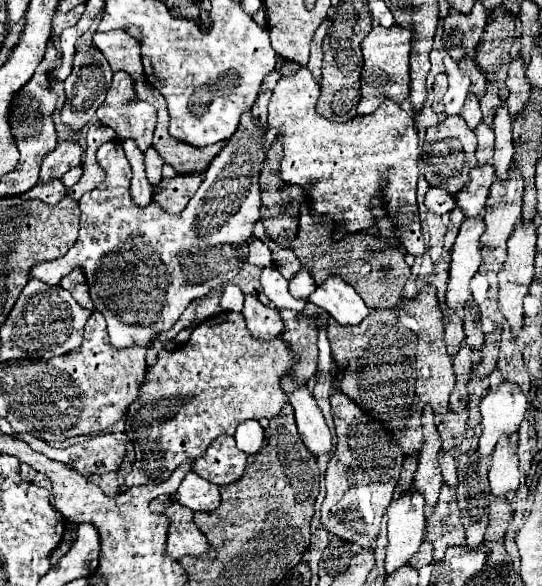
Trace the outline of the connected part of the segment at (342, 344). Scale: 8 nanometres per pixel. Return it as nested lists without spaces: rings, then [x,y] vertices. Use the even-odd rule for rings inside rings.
[[[423,287],[413,299],[403,299],[393,309],[371,309],[369,317],[355,327],[343,327],[329,319],[327,337],[333,359],[339,367],[347,367],[339,383],[343,393],[367,407],[367,413],[395,435],[405,455],[419,451],[423,445],[423,407],[431,405],[435,415],[445,415],[449,411],[449,393],[455,387],[453,361],[445,349],[443,313],[435,287]]]

